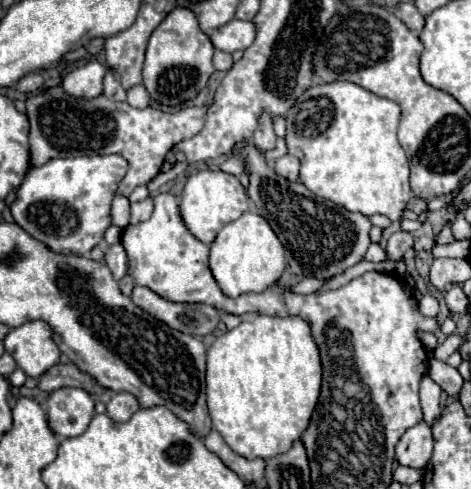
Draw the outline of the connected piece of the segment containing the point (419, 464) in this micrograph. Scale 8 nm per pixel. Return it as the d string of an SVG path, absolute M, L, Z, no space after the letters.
M420 422L404 432L396 446L396 460L402 466L422 470L432 458L432 430L426 422Z

